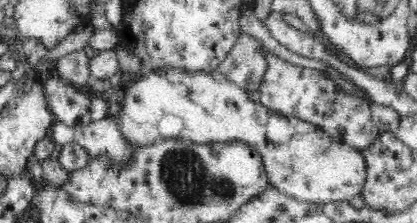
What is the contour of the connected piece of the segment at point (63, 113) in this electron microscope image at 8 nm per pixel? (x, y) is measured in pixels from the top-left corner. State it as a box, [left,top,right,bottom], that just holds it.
[43,75,107,128]

